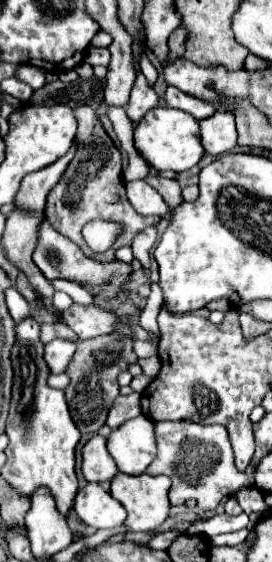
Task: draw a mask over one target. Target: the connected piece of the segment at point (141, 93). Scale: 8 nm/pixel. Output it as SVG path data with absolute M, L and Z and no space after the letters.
M139 72L135 84L133 84L133 90L131 90L131 98L129 98L129 104L127 104L127 116L131 122L139 122L147 110L155 108L157 106L157 94L155 90L147 84L143 72Z

